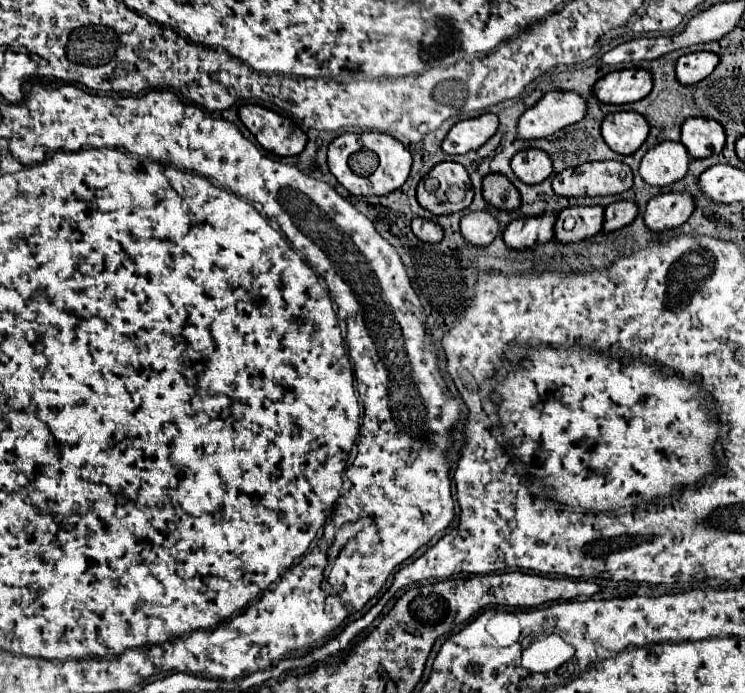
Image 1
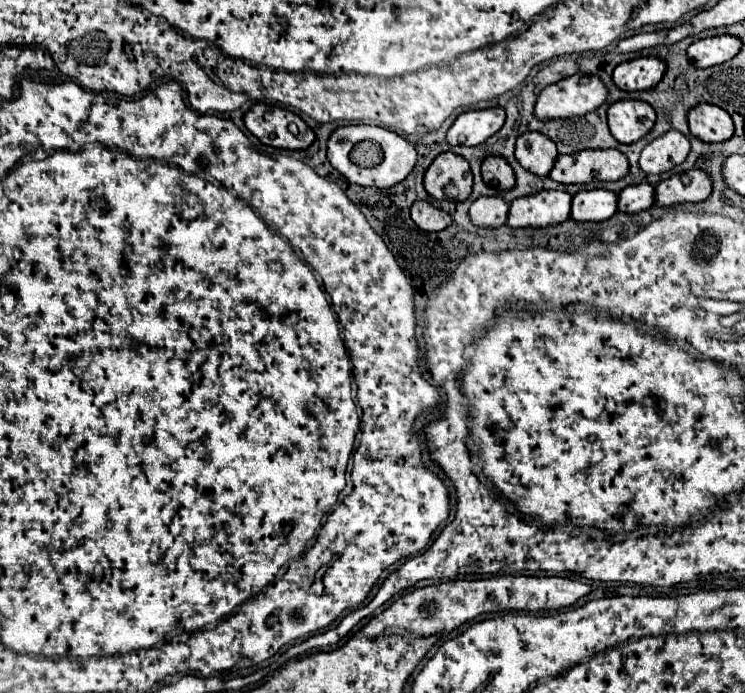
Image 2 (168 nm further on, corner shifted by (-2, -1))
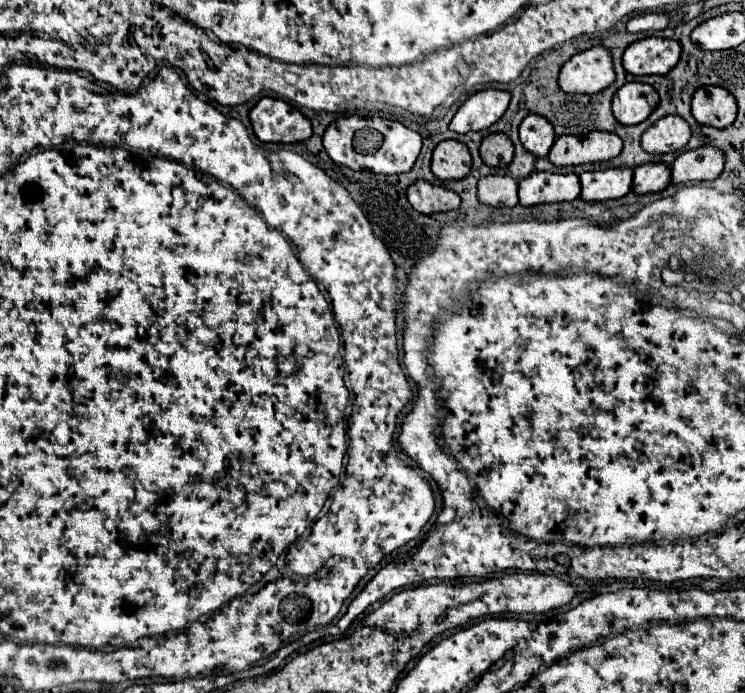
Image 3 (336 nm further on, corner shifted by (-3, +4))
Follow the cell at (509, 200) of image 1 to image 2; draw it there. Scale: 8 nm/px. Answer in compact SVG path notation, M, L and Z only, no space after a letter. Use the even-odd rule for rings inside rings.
M487 157L483 161L483 179L491 179L491 187L499 191L513 189L515 175L503 157Z

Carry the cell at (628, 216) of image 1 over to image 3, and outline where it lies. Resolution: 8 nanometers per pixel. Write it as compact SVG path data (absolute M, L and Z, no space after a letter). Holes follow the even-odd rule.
M646 162L634 168L632 190L640 194L660 192L670 184L670 166L662 162Z

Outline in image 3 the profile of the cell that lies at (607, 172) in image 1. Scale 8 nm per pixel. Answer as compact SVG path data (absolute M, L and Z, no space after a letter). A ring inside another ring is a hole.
M590 132L586 136L558 136L550 148L550 162L556 166L572 166L586 162L602 162L618 156L622 140L610 132Z

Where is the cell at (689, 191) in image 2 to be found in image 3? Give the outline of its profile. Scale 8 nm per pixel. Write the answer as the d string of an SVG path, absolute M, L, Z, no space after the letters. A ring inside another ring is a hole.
M702 146L682 152L672 164L672 184L714 180L724 170L724 152L714 146Z

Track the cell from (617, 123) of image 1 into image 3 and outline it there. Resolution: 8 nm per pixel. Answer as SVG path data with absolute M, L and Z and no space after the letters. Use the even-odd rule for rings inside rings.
M628 82L614 94L612 112L620 124L638 124L652 114L658 100L658 92L650 84Z

